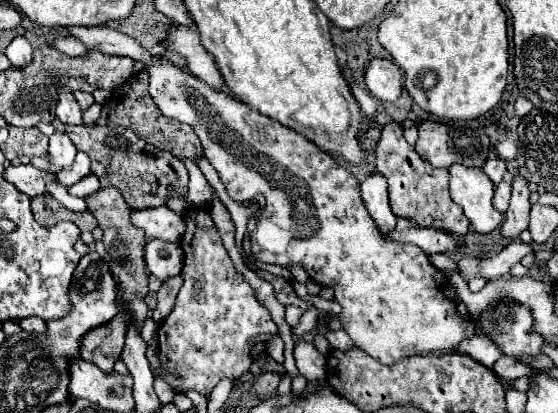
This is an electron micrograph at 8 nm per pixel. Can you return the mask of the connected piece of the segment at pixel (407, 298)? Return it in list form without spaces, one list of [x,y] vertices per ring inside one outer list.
[[[72,26],[68,28],[68,32],[90,50],[128,56],[136,62],[142,62],[144,68],[148,68],[150,94],[156,106],[160,108],[160,112],[164,112],[164,116],[190,124],[194,128],[196,136],[202,142],[204,156],[218,172],[232,200],[250,202],[256,194],[264,194],[266,206],[262,222],[268,222],[276,228],[268,228],[268,242],[256,242],[256,236],[250,234],[250,248],[254,258],[264,264],[300,264],[308,272],[310,280],[314,280],[320,286],[332,288],[338,304],[342,306],[342,328],[348,332],[348,336],[360,350],[368,352],[382,364],[394,364],[404,356],[452,350],[464,338],[474,336],[474,320],[468,316],[464,302],[458,300],[452,284],[430,264],[428,256],[418,246],[388,240],[378,232],[376,222],[372,220],[360,198],[360,182],[344,166],[340,166],[336,158],[322,152],[318,146],[314,146],[298,132],[292,132],[280,122],[238,102],[228,92],[216,92],[190,72],[174,66],[170,60],[152,56],[146,48],[142,48],[140,44],[136,44],[136,40],[124,36],[122,32],[116,32],[108,26]]]

